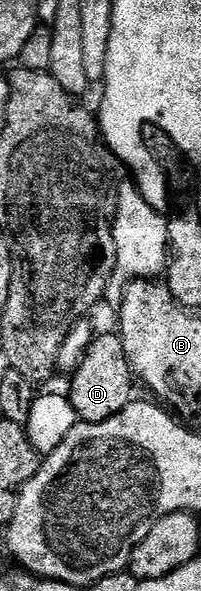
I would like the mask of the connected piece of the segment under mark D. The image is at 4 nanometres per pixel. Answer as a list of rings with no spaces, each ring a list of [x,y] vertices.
[[[100,334],[92,341],[86,358],[72,381],[70,398],[77,416],[86,423],[101,423],[129,407],[137,398],[138,376],[132,369],[126,345],[119,334]]]

